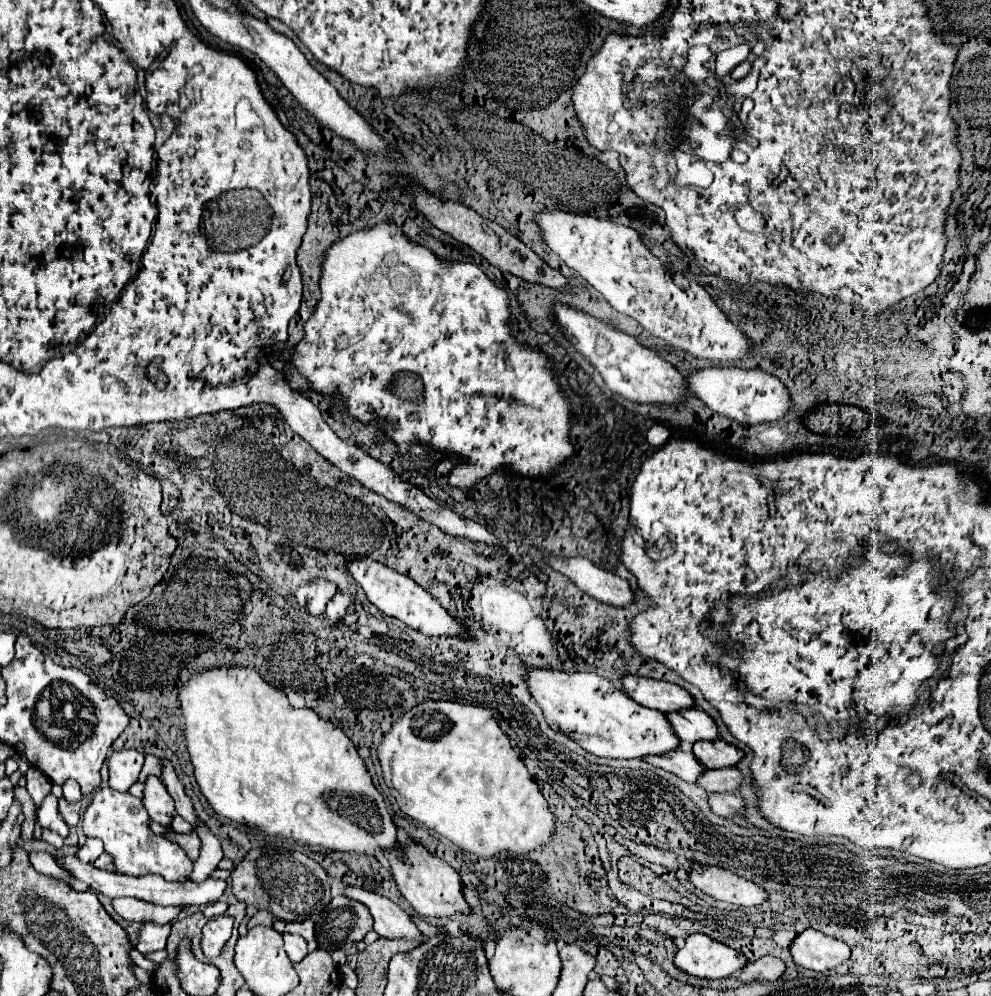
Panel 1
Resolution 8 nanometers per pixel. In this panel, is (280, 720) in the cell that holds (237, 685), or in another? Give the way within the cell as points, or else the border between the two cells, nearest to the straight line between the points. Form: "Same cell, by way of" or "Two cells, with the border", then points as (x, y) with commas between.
Same cell, by way of (262, 715)

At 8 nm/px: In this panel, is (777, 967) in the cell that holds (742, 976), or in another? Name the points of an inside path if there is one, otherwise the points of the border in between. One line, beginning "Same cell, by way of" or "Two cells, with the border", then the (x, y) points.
Same cell, by way of (751, 972)

